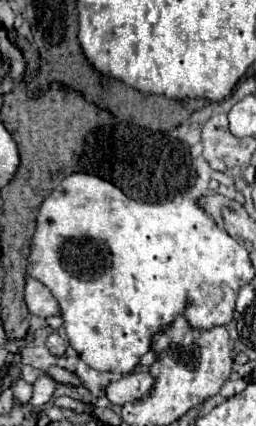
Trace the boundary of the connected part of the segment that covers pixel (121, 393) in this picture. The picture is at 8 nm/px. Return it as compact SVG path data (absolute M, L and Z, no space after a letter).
M136 371L122 375L106 387L106 397L112 405L124 405L144 397L152 387L152 375L148 371Z

